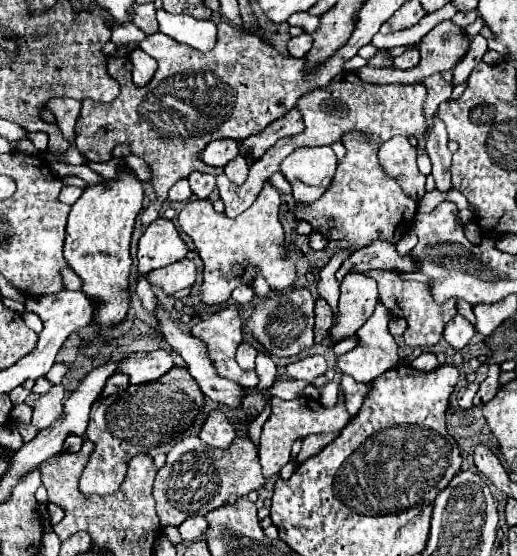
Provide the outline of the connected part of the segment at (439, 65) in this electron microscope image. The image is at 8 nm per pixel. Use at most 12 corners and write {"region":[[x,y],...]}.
{"region":[[452,21],[438,23],[420,41],[414,69],[362,67],[376,85],[418,83],[454,69],[468,53],[468,35]]}

